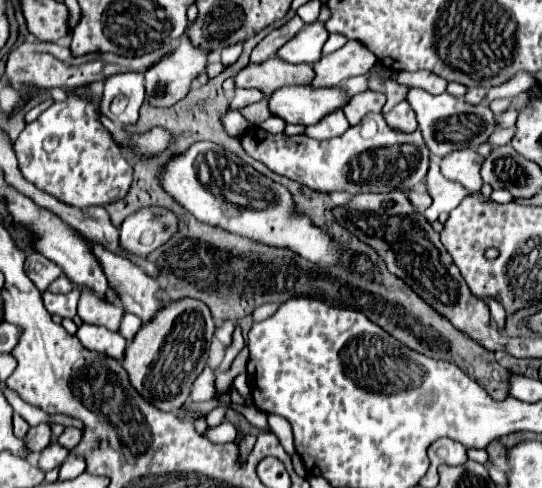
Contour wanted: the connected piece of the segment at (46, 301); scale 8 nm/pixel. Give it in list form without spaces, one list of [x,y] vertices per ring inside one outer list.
[[[75,286],[69,294],[53,294],[43,292],[43,304],[49,314],[57,314],[61,318],[73,318],[77,314],[77,302],[81,292],[93,292],[87,286]]]

